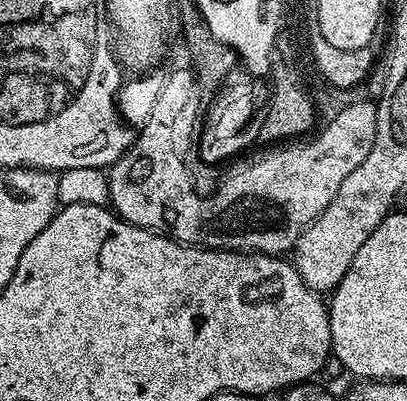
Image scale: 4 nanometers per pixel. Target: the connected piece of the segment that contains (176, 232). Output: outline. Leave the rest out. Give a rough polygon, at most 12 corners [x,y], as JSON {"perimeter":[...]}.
{"perimeter":[[371,101],[200,202],[145,124],[107,171],[125,222],[284,256],[366,160]]}

